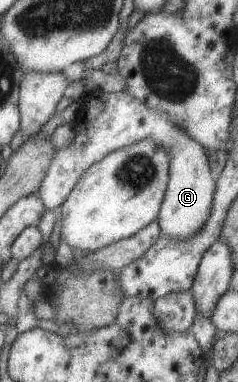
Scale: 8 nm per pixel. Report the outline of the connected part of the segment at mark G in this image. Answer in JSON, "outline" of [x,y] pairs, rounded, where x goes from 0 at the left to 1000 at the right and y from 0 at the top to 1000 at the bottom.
{"outline":[[[370,238],[332,275],[298,319],[315,356],[265,387],[239,390],[155,500],[181,539],[227,547],[265,534],[366,437],[445,403],[517,382],[550,382],[576,366],[634,361],[710,408],[706,476],[655,571],[672,613],[702,613],[735,628],[777,628],[836,607],[887,555],[903,492],[853,382],[794,361],[761,335],[727,330],[693,293],[626,288],[601,267],[550,257],[517,238],[479,243]]]}

